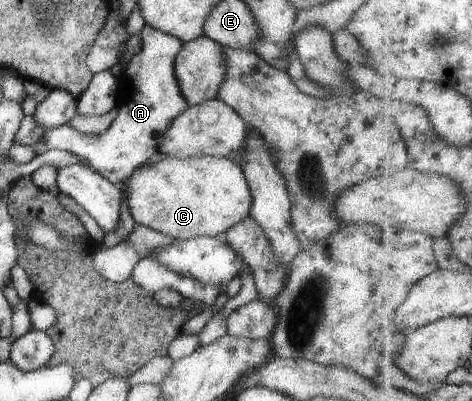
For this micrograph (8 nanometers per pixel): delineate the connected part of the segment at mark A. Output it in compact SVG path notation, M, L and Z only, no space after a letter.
M147 23L140 30L141 48L128 62L121 81L122 97L119 100L116 117L102 132L95 135L77 132L70 126L61 125L42 134L42 139L29 145L35 156L49 149L72 152L86 162L105 180L118 186L140 167L158 148L162 132L169 128L171 121L188 107L188 102L180 93L173 74L174 58L182 47L176 36L158 31Z

